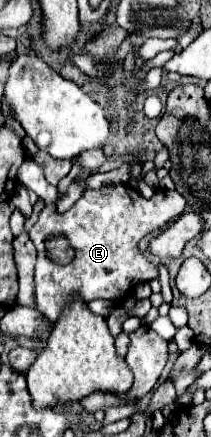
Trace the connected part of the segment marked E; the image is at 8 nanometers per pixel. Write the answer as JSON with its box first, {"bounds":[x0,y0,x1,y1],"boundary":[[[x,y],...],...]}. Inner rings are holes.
{"bounds":[19,157,186,321],"boundary":[[[27,157],[19,167],[19,181],[33,189],[43,201],[45,207],[39,215],[39,221],[29,231],[29,239],[37,247],[37,265],[35,265],[35,309],[47,319],[57,321],[65,307],[75,299],[89,303],[93,299],[123,301],[139,283],[149,283],[159,277],[159,271],[149,263],[137,249],[137,243],[151,231],[161,229],[169,221],[177,219],[184,212],[186,199],[169,189],[157,189],[151,199],[145,199],[129,185],[109,185],[101,189],[87,189],[77,199],[77,203],[65,211],[57,213],[55,209],[55,187],[47,183],[43,169]],[[53,233],[65,233],[69,243],[75,249],[75,259],[67,265],[55,265],[45,255],[45,239]]]}

